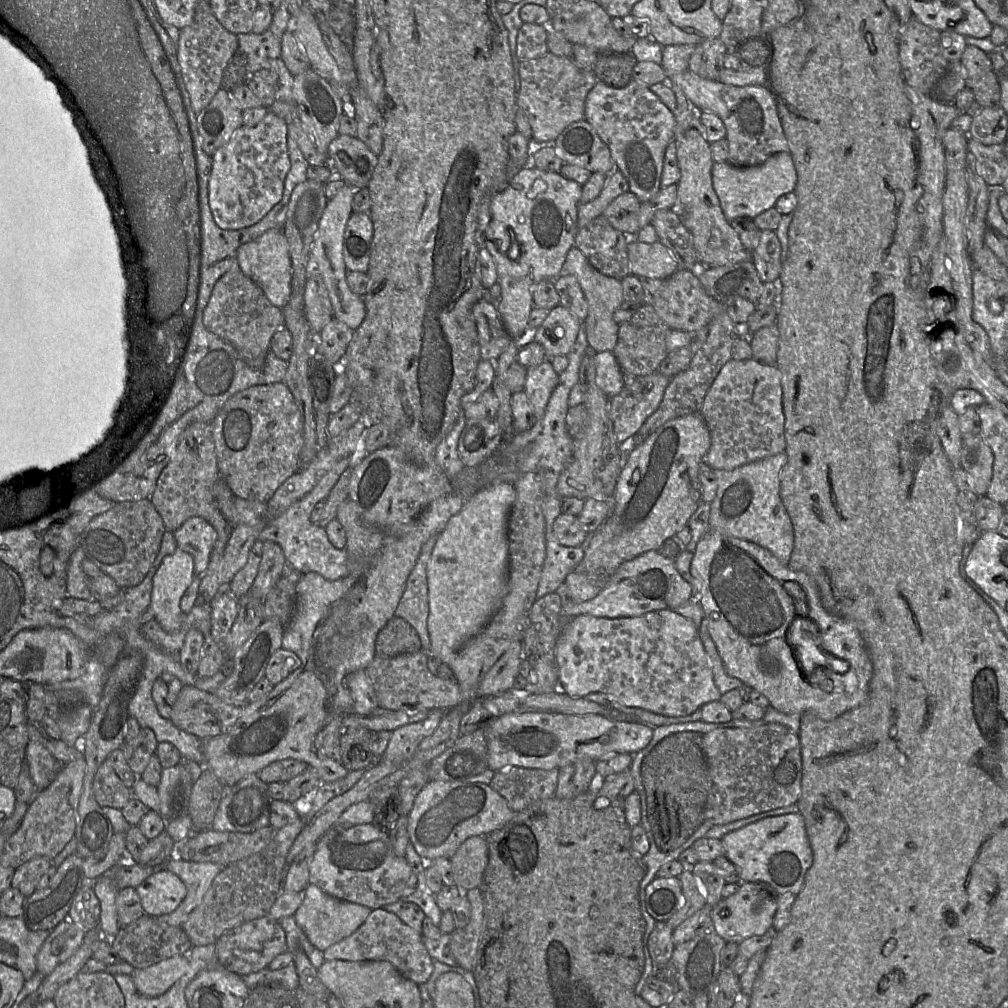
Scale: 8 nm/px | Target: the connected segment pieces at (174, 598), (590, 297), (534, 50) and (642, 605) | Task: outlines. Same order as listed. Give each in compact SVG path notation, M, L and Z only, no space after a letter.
M178 548L172 555L166 556L153 578L153 591L150 608L154 612L154 619L167 632L181 630L186 615L180 608L180 601L195 578L193 557Z
M572 247L563 264L561 274L572 275L578 281L588 305L584 321L588 348L593 352L613 352L618 339L619 324L613 319L613 313L624 302L621 281L605 276L593 268L580 249Z
M523 23L516 38L516 56L522 60L537 59L548 52L547 26Z
M659 551L645 552L636 558L622 563L608 578L605 586L592 599L574 602L564 595L561 587L555 591L561 598L562 615L574 618L579 615L592 615L602 618L637 617L652 611L675 608L693 599L691 585L685 581L675 567L675 561L664 557Z

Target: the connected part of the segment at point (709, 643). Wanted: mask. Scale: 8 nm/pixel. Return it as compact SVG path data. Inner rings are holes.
M704 617L698 629L699 637L713 672L714 683L720 693L725 694L726 692L736 689L744 684L739 679L727 675L716 646L709 635L707 624L708 621Z

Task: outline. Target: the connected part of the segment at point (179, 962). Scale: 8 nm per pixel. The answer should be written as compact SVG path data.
M188 954L176 955L146 968L134 969L132 974L137 991L147 997L167 992L189 966Z

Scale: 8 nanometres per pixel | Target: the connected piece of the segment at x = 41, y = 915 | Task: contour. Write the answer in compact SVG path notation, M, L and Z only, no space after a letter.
M73 854L68 856L56 869L56 873L45 889L37 889L26 897L22 915L26 926L32 931L52 931L59 923L68 919L69 910L87 877L83 870L84 858Z

